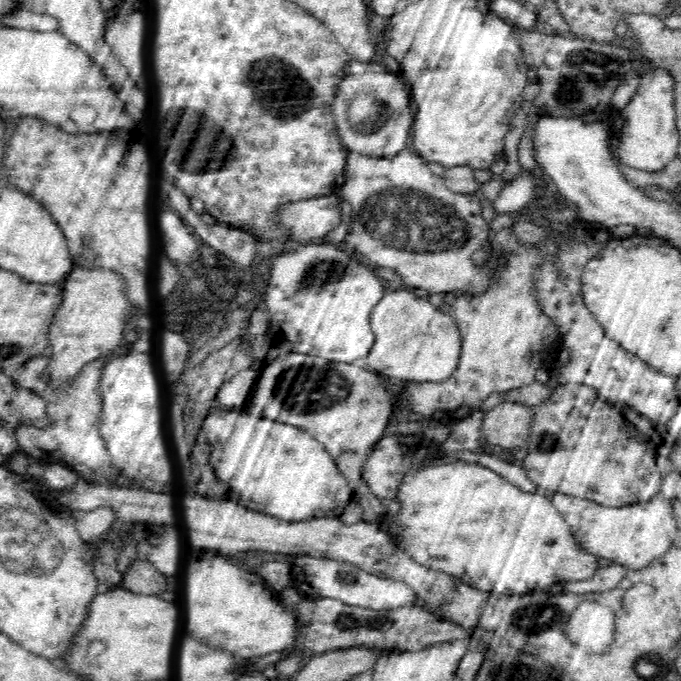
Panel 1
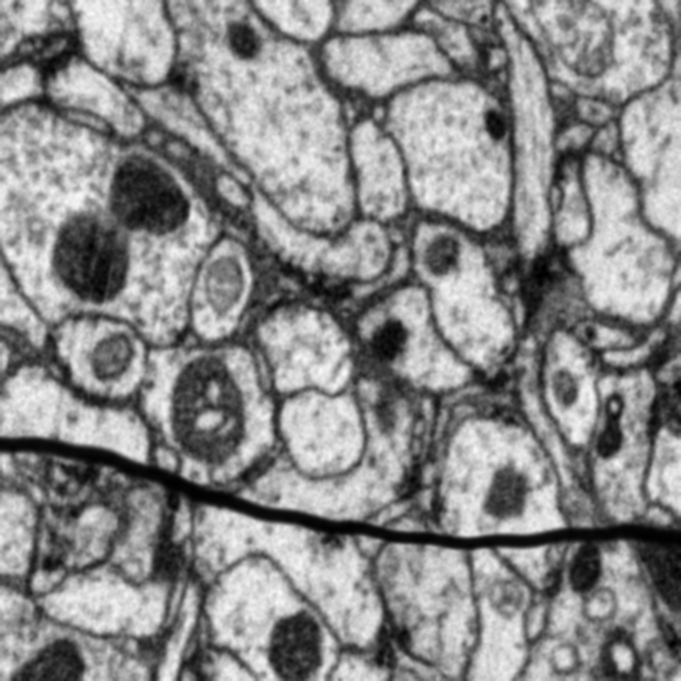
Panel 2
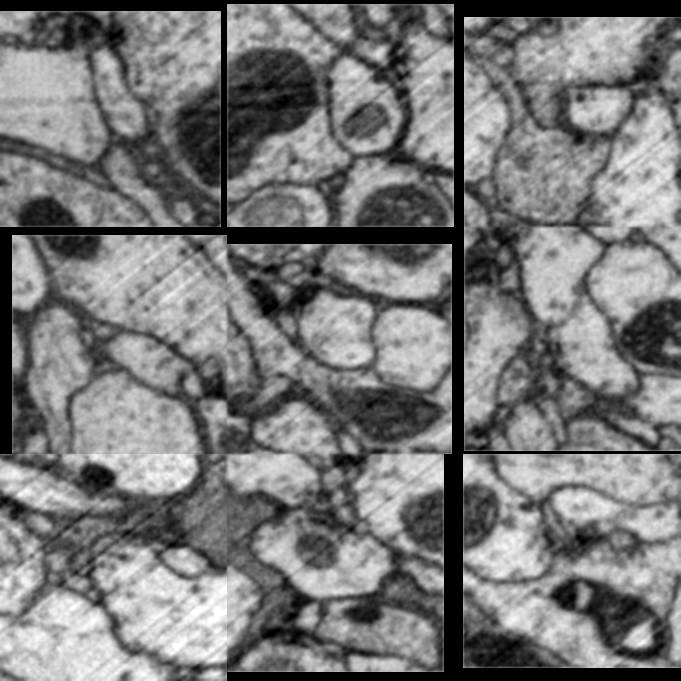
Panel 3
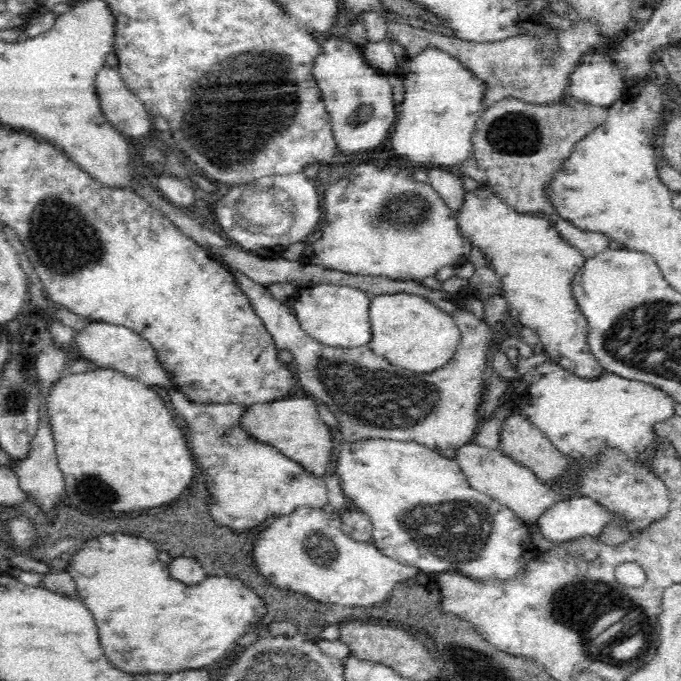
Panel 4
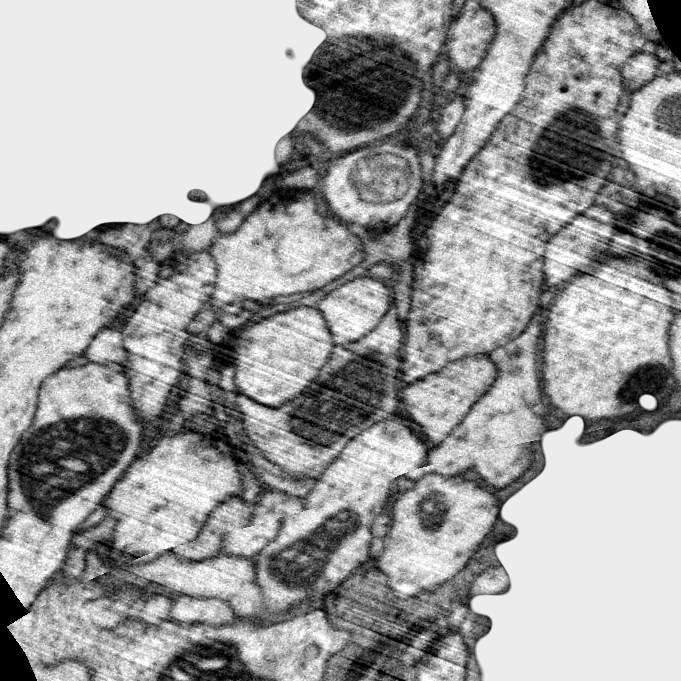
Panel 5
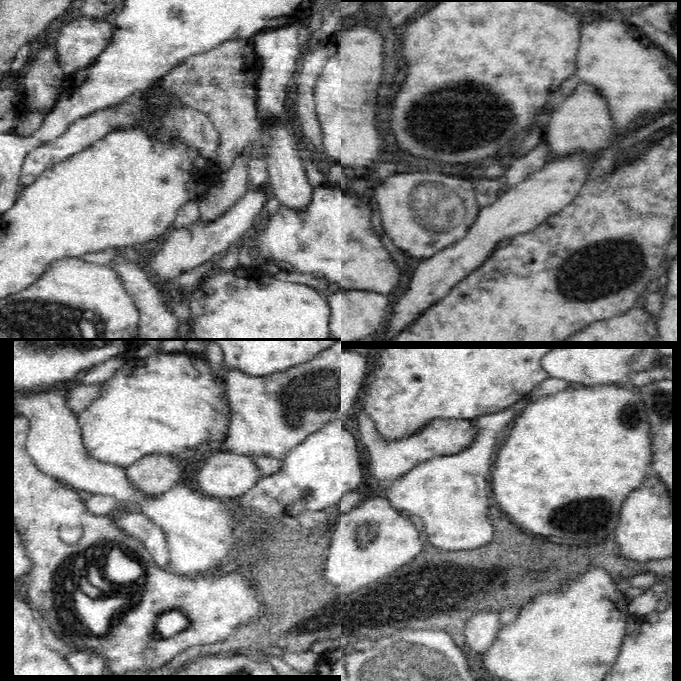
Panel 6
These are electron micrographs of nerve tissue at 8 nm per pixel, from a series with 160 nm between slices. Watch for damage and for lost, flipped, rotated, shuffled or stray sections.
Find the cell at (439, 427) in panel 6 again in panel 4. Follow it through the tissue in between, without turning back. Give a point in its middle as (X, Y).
(294, 425)

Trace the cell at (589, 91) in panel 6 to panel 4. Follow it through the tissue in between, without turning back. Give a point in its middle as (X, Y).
(122, 108)

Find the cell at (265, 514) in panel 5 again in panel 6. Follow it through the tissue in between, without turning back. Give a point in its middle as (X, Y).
(225, 476)

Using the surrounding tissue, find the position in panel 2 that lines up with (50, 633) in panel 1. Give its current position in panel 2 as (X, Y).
(666, 78)

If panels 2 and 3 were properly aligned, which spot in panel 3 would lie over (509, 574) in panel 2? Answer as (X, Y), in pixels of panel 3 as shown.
(577, 524)

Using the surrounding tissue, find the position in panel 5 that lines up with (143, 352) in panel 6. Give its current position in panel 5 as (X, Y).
(166, 436)

